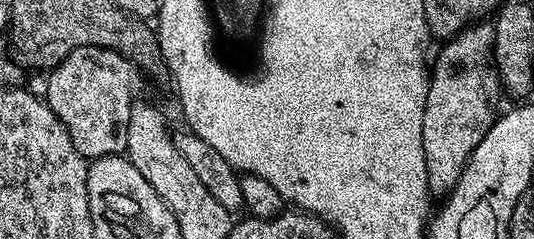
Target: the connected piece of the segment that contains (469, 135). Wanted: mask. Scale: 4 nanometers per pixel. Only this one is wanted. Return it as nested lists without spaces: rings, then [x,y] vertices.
[[[480,20],[475,24],[453,34],[443,43],[436,63],[431,63],[428,80],[426,108],[422,112],[422,152],[426,156],[426,176],[428,188],[433,195],[447,195],[458,184],[464,165],[472,158],[474,148],[490,132],[496,123],[498,109],[496,101],[502,95],[502,83],[497,74],[492,53],[494,52],[494,25],[491,21]]]

